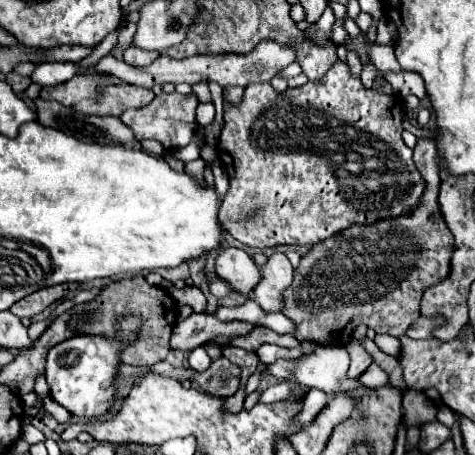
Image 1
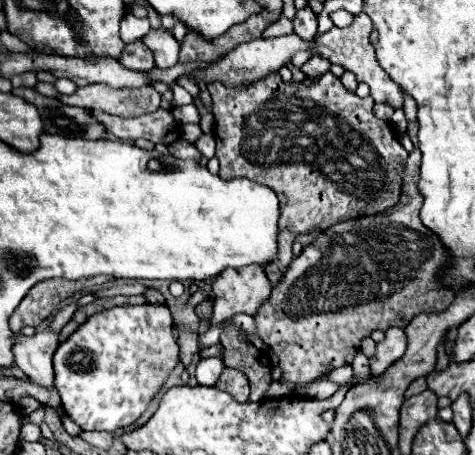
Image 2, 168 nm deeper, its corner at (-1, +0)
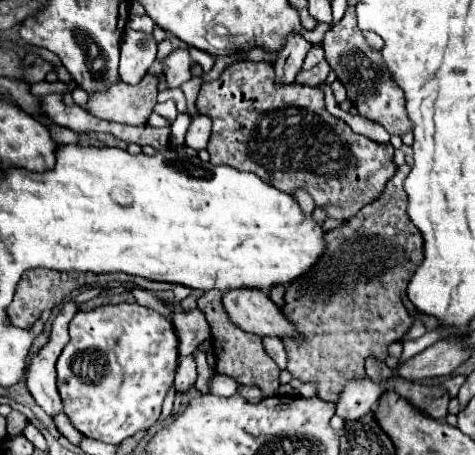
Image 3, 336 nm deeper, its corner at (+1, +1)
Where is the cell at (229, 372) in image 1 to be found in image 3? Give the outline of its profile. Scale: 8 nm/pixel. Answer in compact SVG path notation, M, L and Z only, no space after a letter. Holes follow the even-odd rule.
M238 386L238 394L244 396L248 402L260 402L264 398L264 394L256 388L256 386Z

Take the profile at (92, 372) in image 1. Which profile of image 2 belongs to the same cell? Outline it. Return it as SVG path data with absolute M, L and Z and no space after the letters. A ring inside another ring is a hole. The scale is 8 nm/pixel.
M124 305L94 313L58 347L54 355L56 389L62 399L62 409L82 427L82 431L112 433L124 429L140 419L140 415L148 409L150 401L160 393L176 363L178 345L172 337L172 315L166 305Z

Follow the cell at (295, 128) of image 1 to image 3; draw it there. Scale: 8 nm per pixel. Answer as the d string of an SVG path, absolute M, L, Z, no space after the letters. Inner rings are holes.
M240 60L232 66L228 66L222 76L214 82L206 82L202 84L200 88L200 94L198 94L198 112L208 116L212 120L212 136L210 136L210 142L208 142L208 152L210 152L210 162L212 164L226 164L226 166L232 166L236 170L244 170L244 172L252 172L256 176L260 176L264 182L272 184L274 188L286 192L286 194L296 194L296 190L306 190L318 208L326 210L328 218L334 218L334 220L350 220L350 216L354 216L362 206L374 202L374 198L378 198L382 194L382 190L386 188L388 180L394 176L396 172L396 164L394 164L394 146L392 144L378 144L362 134L356 134L346 122L342 122L340 118L334 118L332 114L328 114L326 106L324 106L324 94L322 94L322 88L320 86L302 86L302 84L292 84L292 86L278 86L274 82L274 66L270 62L250 62L250 60Z

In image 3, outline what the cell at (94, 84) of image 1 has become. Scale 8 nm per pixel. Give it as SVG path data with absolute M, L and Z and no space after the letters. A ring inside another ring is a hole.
M150 72L136 86L116 82L116 86L110 86L108 90L90 94L86 110L110 122L132 124L132 126L146 124L156 104L156 92L158 92L156 86L158 82Z

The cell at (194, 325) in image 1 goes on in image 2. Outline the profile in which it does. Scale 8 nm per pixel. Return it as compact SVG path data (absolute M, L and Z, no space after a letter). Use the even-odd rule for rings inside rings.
M414 149L404 165L400 201L380 213L362 215L344 223L336 223L322 231L304 251L292 259L278 287L272 289L270 299L264 303L260 313L254 317L262 341L280 359L284 381L304 385L322 377L328 369L352 365L360 343L372 331L386 331L390 327L406 327L420 313L438 313L450 307L456 293L440 287L436 275L446 267L446 249L440 239L428 231L420 221L422 199L416 191L420 179L420 149Z

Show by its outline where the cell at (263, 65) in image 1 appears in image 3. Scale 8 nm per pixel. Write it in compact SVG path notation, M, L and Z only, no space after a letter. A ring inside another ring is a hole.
M352 6L346 8L344 18L334 26L334 30L330 30L324 36L322 48L326 52L326 60L328 64L334 68L338 80L346 86L348 90L348 98L354 102L354 106L360 110L362 116L380 122L390 134L406 134L412 124L408 120L406 108L404 108L404 92L400 90L400 86L392 80L390 72L386 70L386 64L382 62L382 56L378 50L372 50L358 24L356 24L356 12Z

